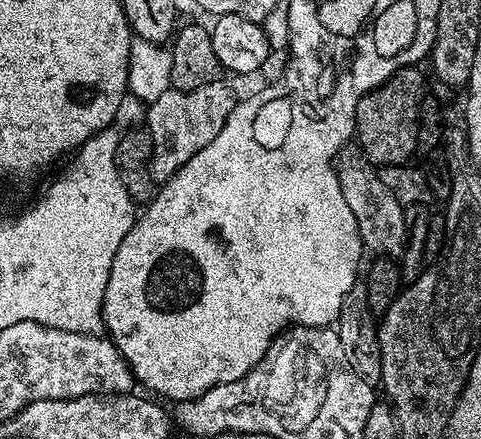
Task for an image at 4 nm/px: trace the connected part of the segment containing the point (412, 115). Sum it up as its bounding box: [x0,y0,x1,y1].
[355,67,427,166]

